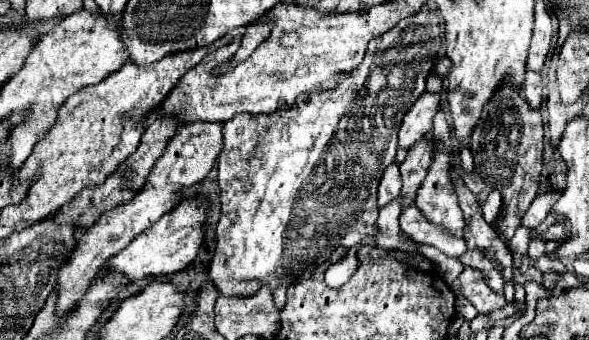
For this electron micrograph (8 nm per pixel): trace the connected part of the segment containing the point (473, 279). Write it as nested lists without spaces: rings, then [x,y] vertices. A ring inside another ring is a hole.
[[[465,267],[465,271],[449,287],[455,295],[461,295],[461,297],[469,299],[471,305],[483,315],[507,305],[503,295],[495,295],[489,289],[489,285],[485,283],[481,271],[471,269],[471,267]]]

